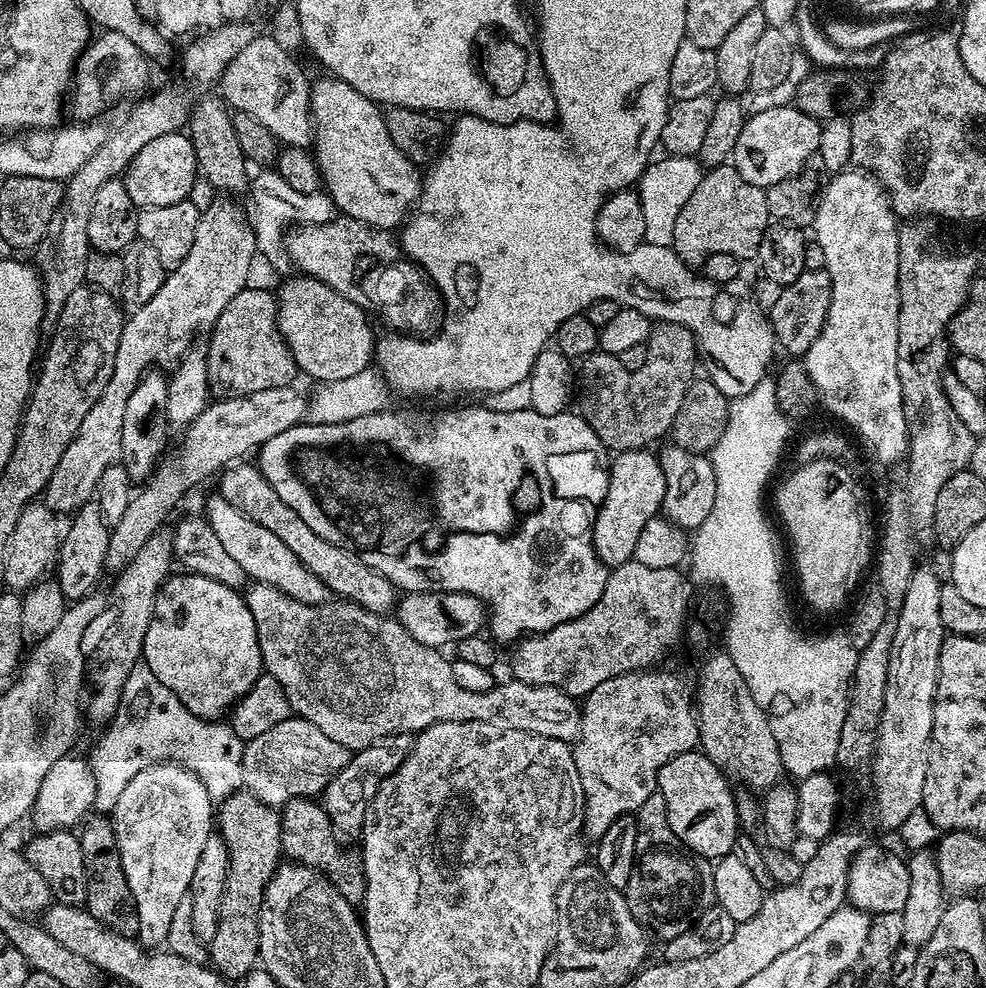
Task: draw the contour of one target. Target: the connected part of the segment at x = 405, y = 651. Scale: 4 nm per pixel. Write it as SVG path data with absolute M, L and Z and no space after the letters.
M253 583L247 589L246 599L248 601L248 609L250 614L254 616L256 623L256 633L258 634L258 642L260 643L260 653L264 659L263 671L267 675L275 678L282 686L282 690L286 694L286 698L290 702L293 713L299 719L309 720L314 726L318 726L318 730L322 730L322 734L327 734L329 738L334 738L334 742L338 742L342 747L347 748L349 753L355 754L361 752L362 749L368 748L372 744L377 744L379 740L384 740L387 736L398 736L401 734L419 734L432 724L438 722L470 722L471 720L481 720L482 722L491 722L491 724L503 724L514 730L526 730L530 734L538 734L546 738L554 738L565 742L572 742L580 735L580 714L581 705L577 703L573 697L568 696L560 688L554 686L538 686L537 684L527 684L521 680L509 679L509 684L497 682L494 687L485 692L475 692L474 690L466 690L463 686L458 686L458 682L454 682L454 674L452 673L452 665L446 659L440 657L441 653L435 648L428 648L425 644L417 642L409 632L401 626L394 618L388 618L384 628L375 628L372 624L360 620L361 613L348 608L336 608L333 612L324 612L325 605L307 604L306 602L296 601L294 598L287 596L282 590L278 590L269 584Z

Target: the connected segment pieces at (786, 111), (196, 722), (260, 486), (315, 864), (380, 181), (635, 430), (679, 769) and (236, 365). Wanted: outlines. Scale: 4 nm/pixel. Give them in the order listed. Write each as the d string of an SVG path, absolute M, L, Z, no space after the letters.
M795 106L752 112L745 119L738 142L734 142L730 163L742 178L746 178L746 182L767 190L799 174L804 165L819 153L821 127L821 121Z
M143 660L136 661L123 683L119 706L109 726L98 746L88 754L89 768L95 780L93 807L99 813L111 813L132 778L158 762L172 761L196 774L214 802L225 800L241 783L239 771L245 741L238 738L231 725L204 721L186 710L178 696L158 681Z
M246 462L233 463L219 473L219 496L226 498L226 502L230 502L250 518L254 518L254 522L266 526L266 530L278 534L278 538L282 538L282 542L286 542L286 546L290 546L290 550L298 554L300 561L328 585L333 593L338 592L346 599L353 600L348 601L353 605L361 604L356 606L365 613L384 612L387 608L389 611L395 605L398 599L397 589L385 576L366 566L366 562L362 562L347 548L339 548L337 544L332 544L326 538L314 534L314 530L310 530L310 526L306 526L306 522L302 522L302 518L298 518L298 514L294 514L294 510L290 510L290 506L278 496L274 486L260 473L259 467L255 463L244 463Z
M298 796L295 800L288 800L279 809L281 832L280 847L283 855L289 861L307 864L318 872L323 872L328 881L353 906L363 905L364 902L364 862L359 851L351 852L343 848L336 839L332 821L328 819L323 807L315 799Z
M331 74L325 77L325 80L320 80L317 84L315 81L311 89L314 155L320 166L326 191L332 197L333 205L350 219L367 224L372 230L392 227L395 229L403 225L410 209L420 199L421 173L416 173L417 165L409 160L402 150L398 150L398 146L394 146L386 130L383 111L376 101L367 100L362 94L358 94L358 90L354 90L354 86L336 79Z
M673 320L657 323L648 333L646 362L639 370L626 371L611 352L594 351L578 364L579 415L613 453L648 448L672 431L672 423L686 398L696 372L698 347L695 334Z
M700 750L678 754L660 767L656 787L666 798L670 830L687 851L715 862L737 847L736 798L731 786L729 777Z
M249 286L230 298L230 306L222 310L210 329L212 337L206 341L208 349L208 383L213 393L221 397L254 394L255 391L270 390L271 387L286 387L298 376L298 369L284 335L276 324L276 297L264 288Z

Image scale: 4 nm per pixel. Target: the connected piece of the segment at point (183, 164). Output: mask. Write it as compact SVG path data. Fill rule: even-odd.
M179 131L162 134L158 138L154 138L154 142L146 142L146 146L142 146L142 150L138 150L138 154L134 154L122 179L130 198L136 203L137 209L142 209L150 206L174 206L174 202L187 200L197 175L198 169L192 139L183 131Z

